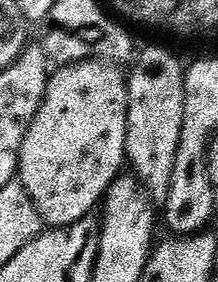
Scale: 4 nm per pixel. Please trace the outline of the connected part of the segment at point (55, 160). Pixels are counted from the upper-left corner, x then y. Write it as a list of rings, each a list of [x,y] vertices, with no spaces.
[[[92,59],[89,61],[77,61],[74,65],[64,65],[56,68],[50,74],[47,82],[47,89],[43,92],[43,101],[39,104],[39,109],[35,112],[31,124],[27,127],[27,133],[23,136],[23,142],[19,147],[19,167],[17,170],[18,184],[29,195],[29,199],[37,207],[39,216],[51,227],[62,227],[71,225],[75,221],[88,216],[92,212],[91,208],[98,206],[102,202],[107,188],[114,183],[116,177],[120,176],[124,168],[127,152],[125,151],[125,127],[127,126],[127,77],[118,64],[112,63],[106,59]]]

